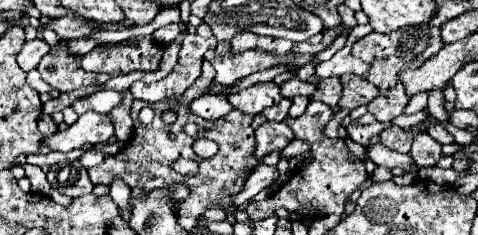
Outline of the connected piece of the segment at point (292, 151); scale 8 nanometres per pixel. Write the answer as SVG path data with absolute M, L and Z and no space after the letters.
M294 138L282 151L281 158L289 160L307 152L309 149L307 142Z

